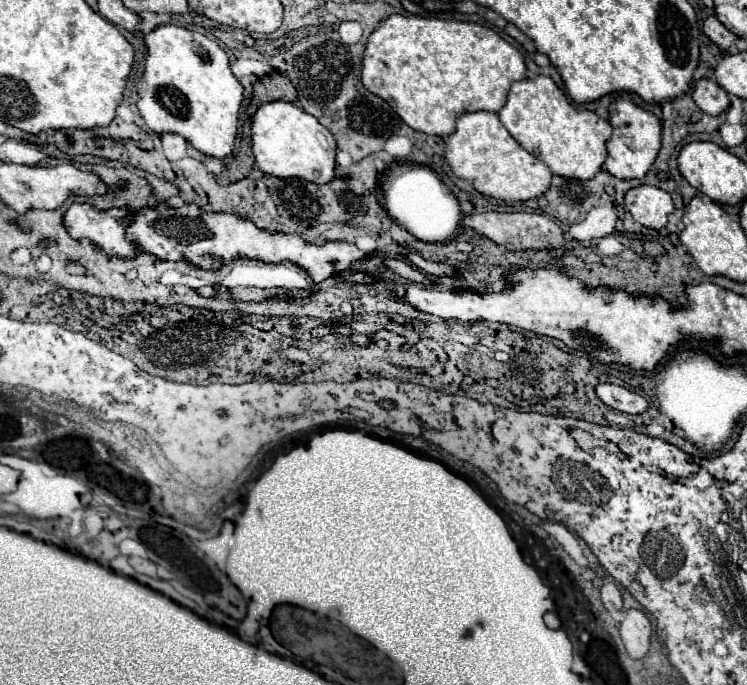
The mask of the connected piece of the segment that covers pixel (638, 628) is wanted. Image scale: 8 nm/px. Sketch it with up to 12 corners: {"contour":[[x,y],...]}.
{"contour":[[629,610],[621,638],[631,658],[645,658],[651,622]]}

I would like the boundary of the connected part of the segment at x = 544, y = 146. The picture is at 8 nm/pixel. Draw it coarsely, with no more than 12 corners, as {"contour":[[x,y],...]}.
{"contour":[[549,76],[515,82],[499,118],[557,176],[589,180],[611,124]]}

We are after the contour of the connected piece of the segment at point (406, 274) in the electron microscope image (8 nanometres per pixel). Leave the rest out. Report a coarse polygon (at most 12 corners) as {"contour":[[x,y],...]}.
{"contour":[[385,258],[383,266],[415,284],[433,284],[415,266]]}

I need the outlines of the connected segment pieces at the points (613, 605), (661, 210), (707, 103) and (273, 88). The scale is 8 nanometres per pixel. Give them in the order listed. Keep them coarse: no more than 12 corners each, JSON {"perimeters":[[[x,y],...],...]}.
{"perimeters":[[[615,582],[601,588],[601,600],[609,612],[623,606],[621,592]],[[647,184],[627,190],[625,208],[653,230],[675,210],[669,192]],[[715,80],[691,84],[693,102],[709,116],[729,108],[729,94]],[[271,72],[253,84],[249,116],[271,100],[295,102],[289,78]]]}

